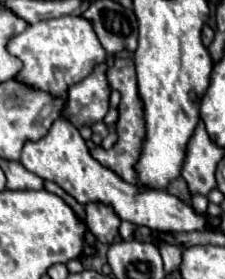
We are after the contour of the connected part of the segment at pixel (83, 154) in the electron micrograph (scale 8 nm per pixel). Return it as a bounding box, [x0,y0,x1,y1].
[20,121,206,233]

